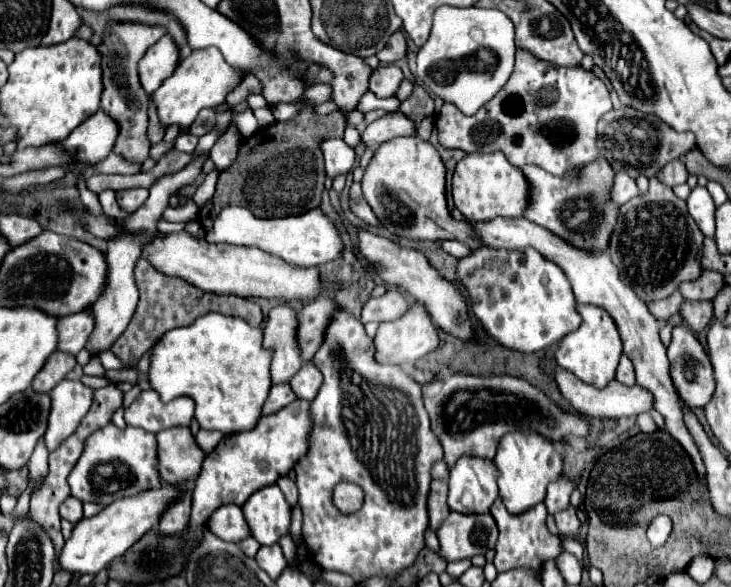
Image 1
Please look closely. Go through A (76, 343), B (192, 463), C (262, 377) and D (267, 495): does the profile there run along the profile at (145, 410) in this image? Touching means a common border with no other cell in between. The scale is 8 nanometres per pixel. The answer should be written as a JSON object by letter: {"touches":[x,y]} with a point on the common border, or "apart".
{"A":"apart","B":{"touches":[172,427]},"C":{"touches":[175,398]},"D":"apart"}

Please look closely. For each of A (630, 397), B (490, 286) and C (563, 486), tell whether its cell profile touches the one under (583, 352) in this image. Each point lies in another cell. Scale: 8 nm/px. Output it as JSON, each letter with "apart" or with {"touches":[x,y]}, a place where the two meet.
{"A":{"touches":[583,381]},"B":{"touches":[576,328]},"C":"apart"}

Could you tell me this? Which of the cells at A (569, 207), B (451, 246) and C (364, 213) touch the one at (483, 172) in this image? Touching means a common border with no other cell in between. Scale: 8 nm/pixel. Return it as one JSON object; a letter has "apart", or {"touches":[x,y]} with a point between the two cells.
{"A":{"touches":[527,191]},"B":"apart","C":"apart"}

